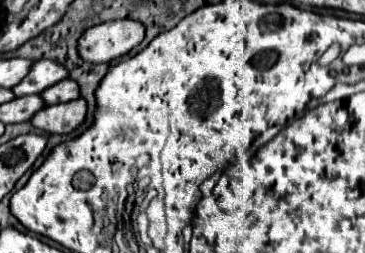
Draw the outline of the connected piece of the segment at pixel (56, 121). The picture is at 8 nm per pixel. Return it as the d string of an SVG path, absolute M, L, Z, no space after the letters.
M80 97L76 101L68 103L58 103L58 105L48 105L46 109L38 111L34 119L30 121L34 127L54 135L70 135L74 133L86 119L86 101Z

